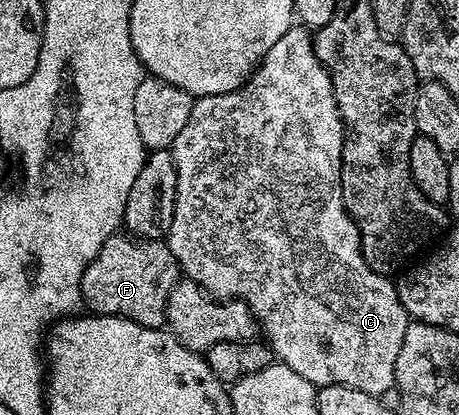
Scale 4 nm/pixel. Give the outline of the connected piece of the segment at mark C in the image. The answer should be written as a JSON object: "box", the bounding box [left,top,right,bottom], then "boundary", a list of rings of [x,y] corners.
{"box":[167,27,410,395],"boundary":[[[305,27],[288,29],[267,51],[267,55],[253,76],[240,89],[215,95],[199,97],[193,102],[193,110],[183,123],[183,131],[174,139],[171,152],[177,168],[177,190],[175,191],[175,211],[167,234],[167,244],[171,255],[175,255],[177,268],[188,280],[200,285],[214,299],[236,299],[242,301],[253,312],[260,332],[265,333],[272,356],[280,364],[291,367],[295,375],[303,375],[314,387],[322,385],[346,385],[364,393],[380,395],[395,385],[395,359],[399,359],[399,347],[403,347],[403,335],[410,323],[410,315],[397,294],[397,285],[386,274],[377,273],[361,254],[361,233],[357,222],[345,210],[345,200],[341,190],[341,156],[345,142],[345,122],[337,109],[333,94],[333,78],[328,69],[317,57],[314,38]]]}

